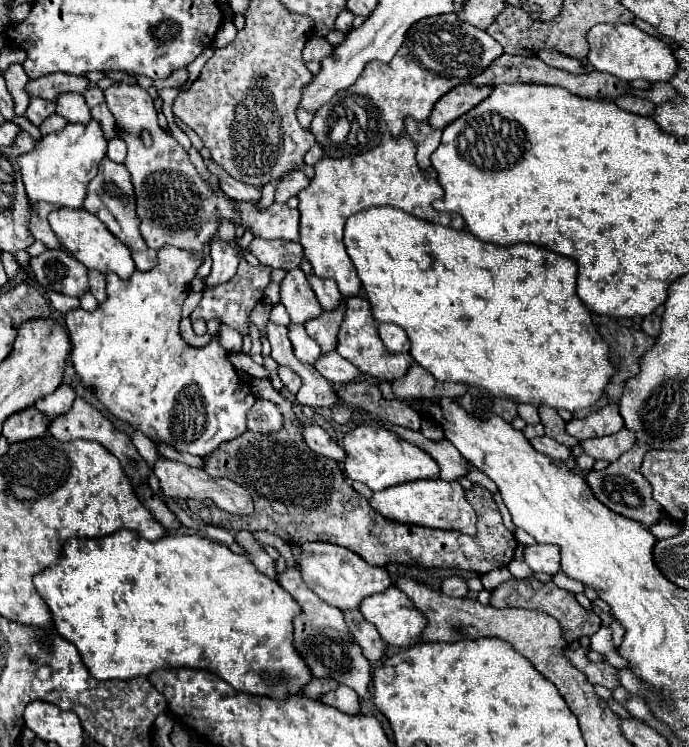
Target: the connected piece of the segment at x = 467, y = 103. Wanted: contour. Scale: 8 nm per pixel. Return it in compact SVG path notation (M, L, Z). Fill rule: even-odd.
M470 82L460 84L458 88L452 88L434 104L428 124L432 128L446 128L450 122L466 114L476 104L480 104L490 92L492 92L492 86L474 86Z

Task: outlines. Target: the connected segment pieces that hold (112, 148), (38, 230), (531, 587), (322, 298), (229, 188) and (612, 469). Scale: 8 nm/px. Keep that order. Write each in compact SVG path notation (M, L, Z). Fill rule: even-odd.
M112 138L108 144L108 154L106 154L112 162L124 162L126 158L126 144L122 138Z
M38 202L38 206L34 206L32 218L30 218L30 232L34 234L36 240L44 242L46 248L62 248L56 234L48 226L48 220L46 220L50 210L54 210L54 206L46 204L46 202Z
M510 578L506 582L502 582L498 588L494 588L490 592L490 604L494 608L506 608L506 606L520 606L520 608L530 608L530 610L542 610L546 614L550 614L552 618L556 618L562 626L564 638L566 642L574 642L582 636L592 636L598 628L600 628L600 618L594 612L586 612L578 600L574 598L574 594L554 586L554 582L538 582L536 578L530 580L518 580L518 578Z
M308 274L308 282L310 282L310 286L312 286L312 290L314 290L314 294L316 294L316 298L318 298L318 302L322 304L324 310L334 310L338 306L338 302L342 300L334 280Z
M208 160L206 166L218 178L220 188L226 192L226 196L230 196L232 200L240 200L240 202L260 202L262 194L260 194L258 188L248 186L248 184L242 184L242 182L230 178L214 160Z
M636 442L626 454L622 454L616 462L612 462L606 470L602 472L596 472L596 470L590 470L586 474L586 482L588 486L592 488L594 496L604 504L608 506L610 510L626 516L626 518L632 518L644 526L650 526L650 524L656 524L660 522L662 518L662 506L658 506L658 502L652 498L652 490L650 490L650 482L646 482L646 478L640 474L640 464L642 464L642 458L644 454L648 452L650 448L648 446L642 446L642 442Z

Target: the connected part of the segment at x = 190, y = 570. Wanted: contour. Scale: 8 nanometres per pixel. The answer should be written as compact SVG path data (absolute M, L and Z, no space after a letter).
M118 530L118 532L102 536L102 538L74 536L64 542L60 560L54 566L48 566L46 570L42 570L40 574L34 576L34 586L36 586L38 594L42 596L42 600L48 604L56 632L78 648L78 654L80 654L84 666L88 668L90 676L94 676L96 680L130 680L134 676L148 676L150 672L154 672L158 668L190 666L190 668L214 672L216 676L220 676L224 682L228 682L238 692L284 700L290 694L302 692L302 688L312 678L310 668L306 666L302 656L298 656L298 652L292 646L292 620L300 612L294 598L290 598L290 594L286 594L286 590L282 590L276 580L268 578L266 574L260 574L246 556L234 554L224 544L218 544L214 540L208 540L208 538L202 538L196 534L168 534L156 542L144 540L140 534L134 534L130 530Z

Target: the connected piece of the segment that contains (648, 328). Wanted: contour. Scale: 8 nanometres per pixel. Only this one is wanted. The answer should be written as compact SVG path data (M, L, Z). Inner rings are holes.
M650 314L650 316L646 316L646 318L644 318L644 322L642 322L642 330L644 330L648 336L656 338L656 336L660 334L660 322L662 322L662 318L660 318L660 316Z

